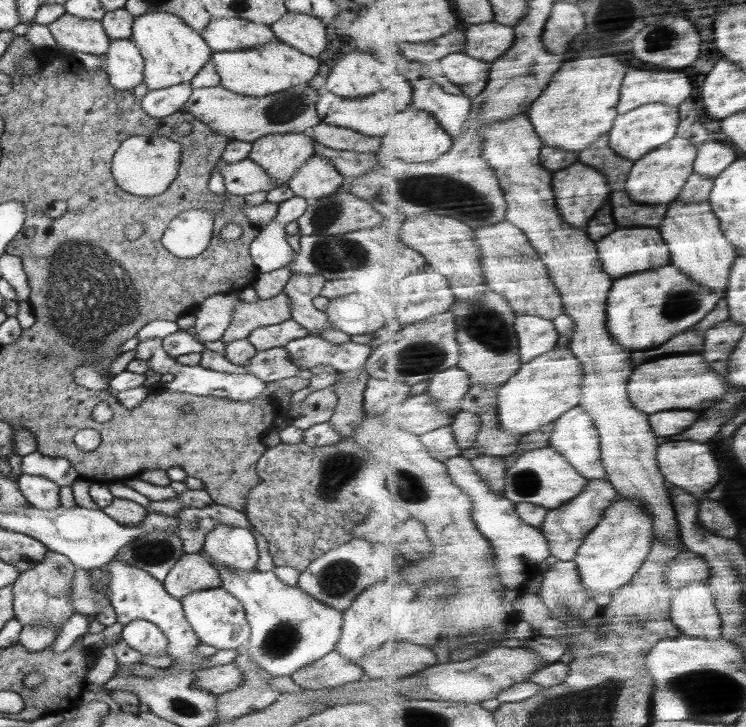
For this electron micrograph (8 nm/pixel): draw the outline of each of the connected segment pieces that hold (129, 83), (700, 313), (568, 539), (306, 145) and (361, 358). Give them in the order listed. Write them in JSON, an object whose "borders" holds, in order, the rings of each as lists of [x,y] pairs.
{"borders":[[[[111,39],[105,54],[106,59],[96,54],[86,54],[86,52],[76,52],[73,55],[83,63],[85,71],[104,69],[109,76],[109,83],[118,90],[130,91],[143,82],[144,59],[140,49],[130,39]]],[[[674,263],[650,271],[634,272],[622,278],[615,278],[608,305],[608,326],[612,336],[616,336],[620,344],[628,346],[634,336],[634,324],[632,324],[634,312],[642,308],[658,306],[658,304],[666,305],[677,296],[684,296],[684,328],[676,328],[676,336],[700,324],[700,321],[706,319],[708,314],[719,306],[722,299],[720,293],[709,286],[700,284]]],[[[591,479],[580,496],[567,502],[563,507],[552,509],[551,514],[547,516],[547,522],[541,527],[550,541],[552,554],[557,556],[560,561],[575,560],[587,536],[602,522],[607,510],[619,496],[619,489],[609,479]]],[[[285,133],[280,135],[260,136],[252,143],[249,159],[258,164],[270,178],[275,187],[287,184],[296,174],[296,170],[306,164],[306,160],[314,155],[312,140],[304,133]]],[[[308,334],[304,338],[291,340],[284,348],[300,370],[329,364],[340,373],[364,369],[373,351],[373,344],[358,344],[350,340],[348,343],[334,345],[320,336]]]]}

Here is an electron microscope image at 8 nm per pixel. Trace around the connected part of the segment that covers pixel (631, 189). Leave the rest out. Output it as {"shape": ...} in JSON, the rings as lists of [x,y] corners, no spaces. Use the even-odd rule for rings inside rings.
{"shape":[[[677,136],[671,143],[659,150],[635,161],[633,172],[626,183],[626,190],[639,203],[674,203],[682,191],[687,187],[689,180],[695,175],[695,164],[699,158],[699,148],[692,140]]]}

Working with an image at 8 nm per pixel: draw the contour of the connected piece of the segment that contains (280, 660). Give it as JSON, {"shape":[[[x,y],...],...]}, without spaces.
{"shape":[[[212,559],[210,564],[221,576],[221,588],[242,603],[251,631],[247,650],[260,668],[272,676],[291,675],[334,651],[341,634],[342,613],[324,606],[297,586],[284,584],[274,570],[236,571],[217,565]]]}

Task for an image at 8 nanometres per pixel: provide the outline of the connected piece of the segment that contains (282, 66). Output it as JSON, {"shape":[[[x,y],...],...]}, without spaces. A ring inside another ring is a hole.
{"shape":[[[280,40],[249,49],[214,51],[211,54],[211,61],[221,78],[220,85],[236,94],[256,98],[308,83],[316,76],[320,66],[313,56],[304,54]]]}

